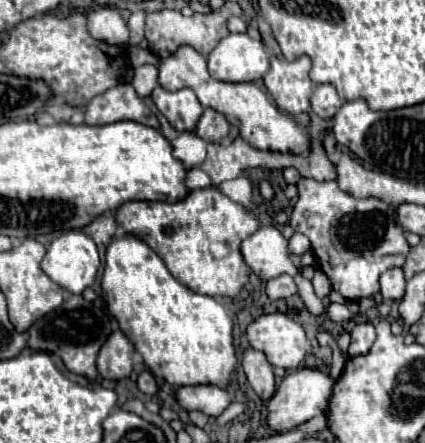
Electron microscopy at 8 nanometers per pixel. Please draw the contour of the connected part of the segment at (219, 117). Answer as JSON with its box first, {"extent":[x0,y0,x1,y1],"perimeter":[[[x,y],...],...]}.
{"extent":[195,108,231,142],"perimeter":[[[205,108],[195,132],[201,140],[205,142],[221,142],[231,130],[231,124],[227,122],[227,118],[219,112],[215,112],[213,108]]]}

